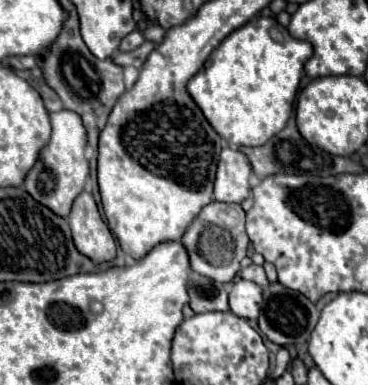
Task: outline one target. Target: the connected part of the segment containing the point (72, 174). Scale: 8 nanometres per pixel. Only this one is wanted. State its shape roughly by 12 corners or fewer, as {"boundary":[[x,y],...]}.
{"boundary":[[76,112],[50,114],[52,138],[24,188],[66,218],[88,178]]}

